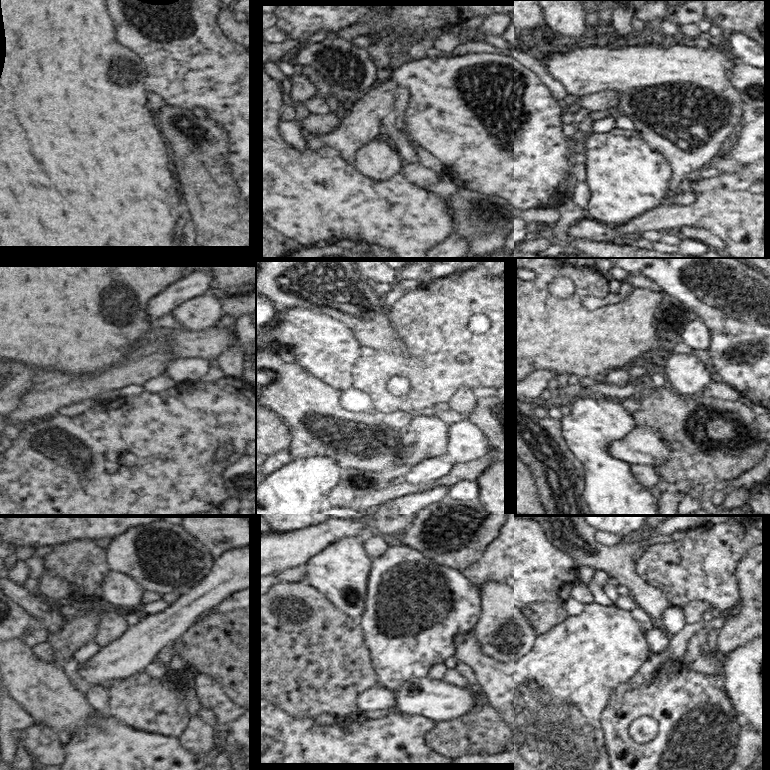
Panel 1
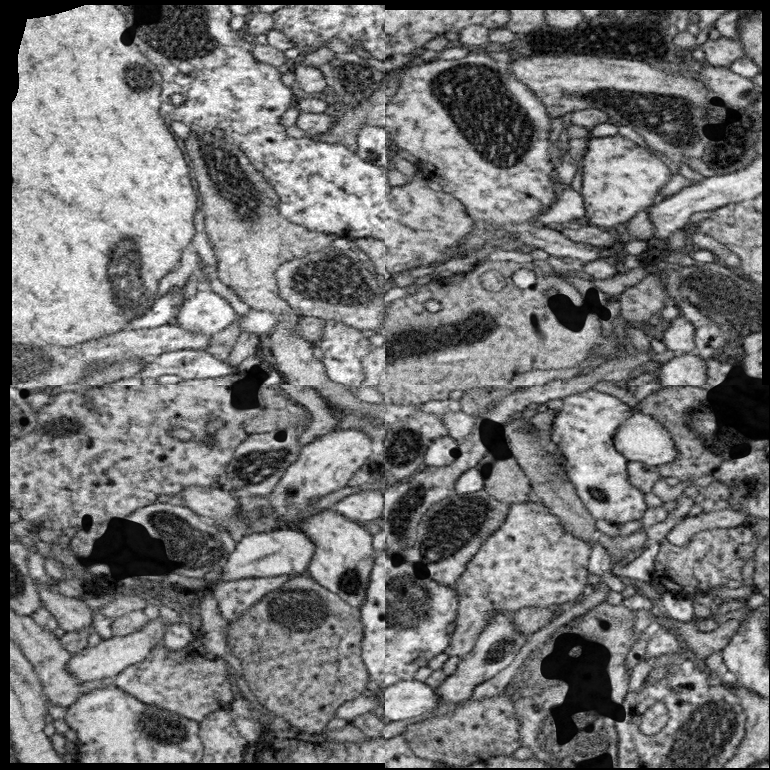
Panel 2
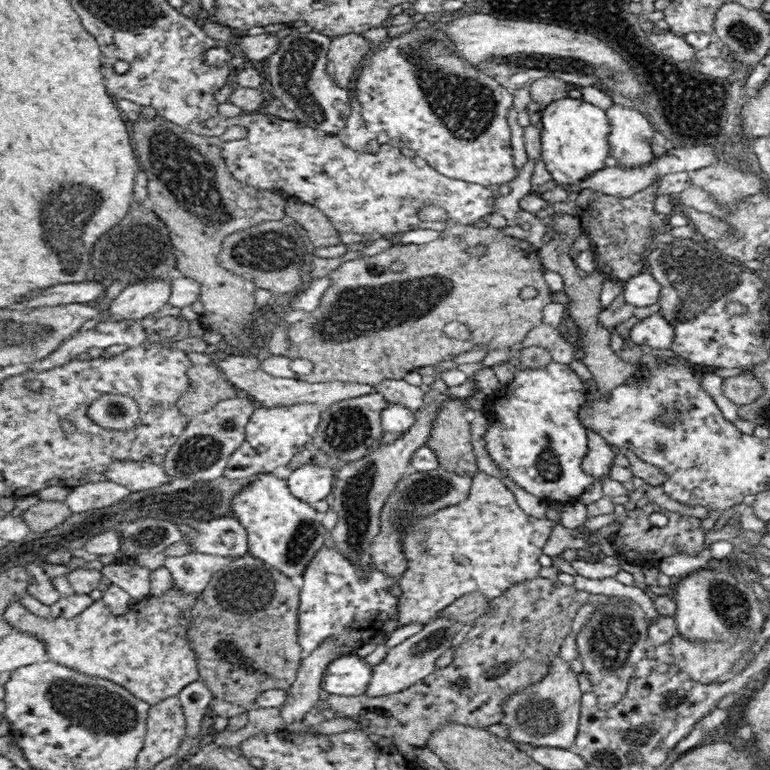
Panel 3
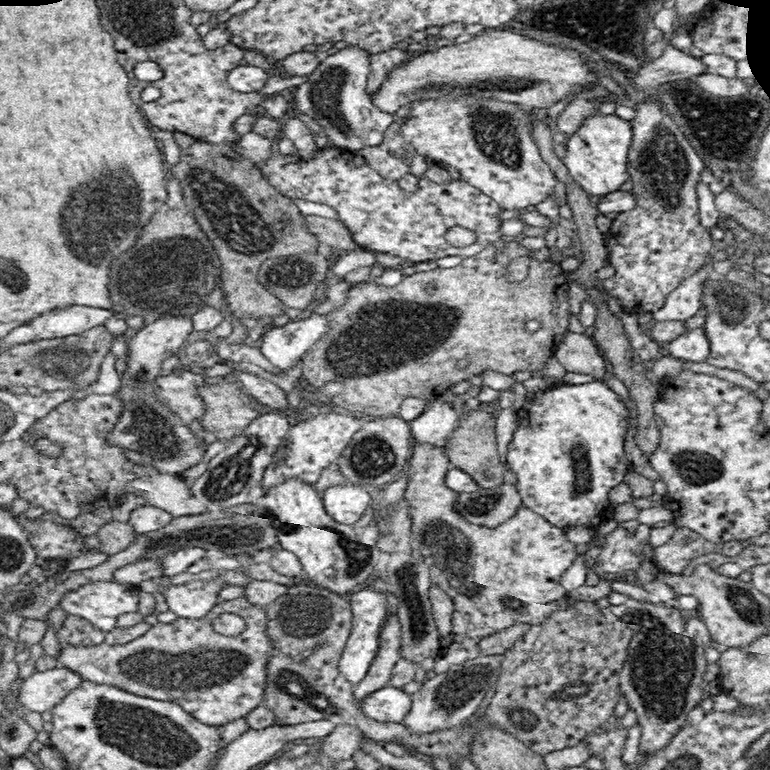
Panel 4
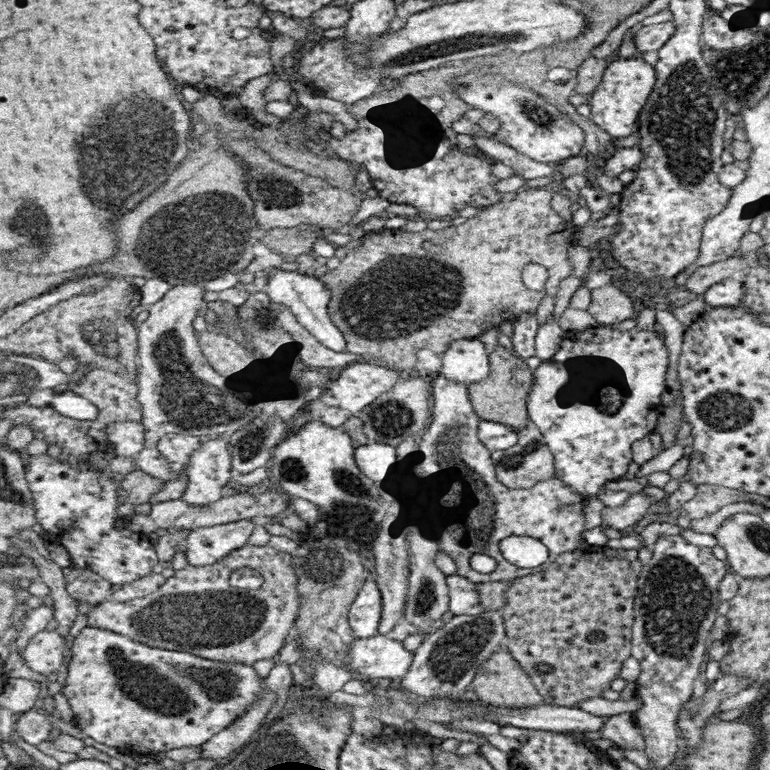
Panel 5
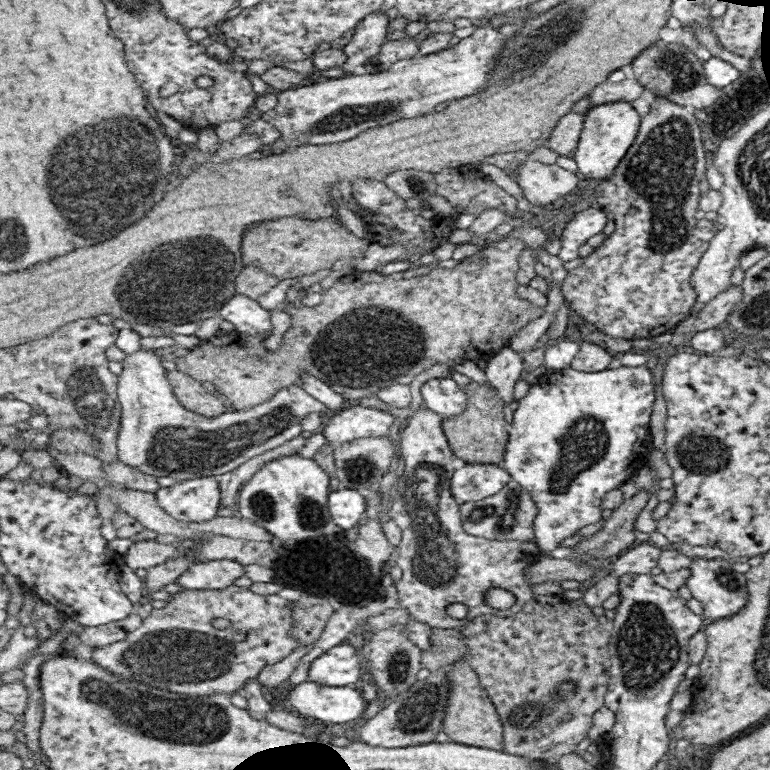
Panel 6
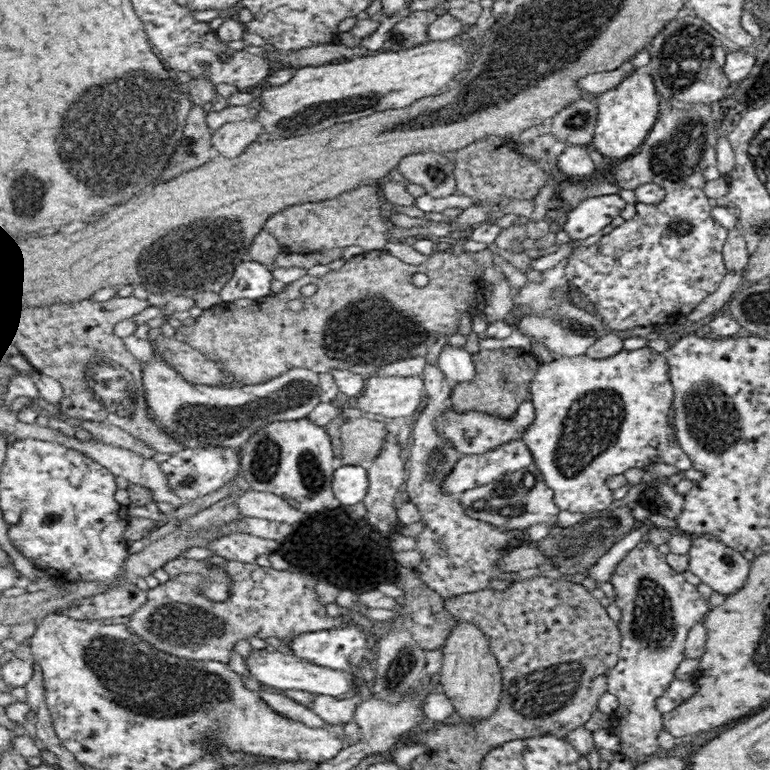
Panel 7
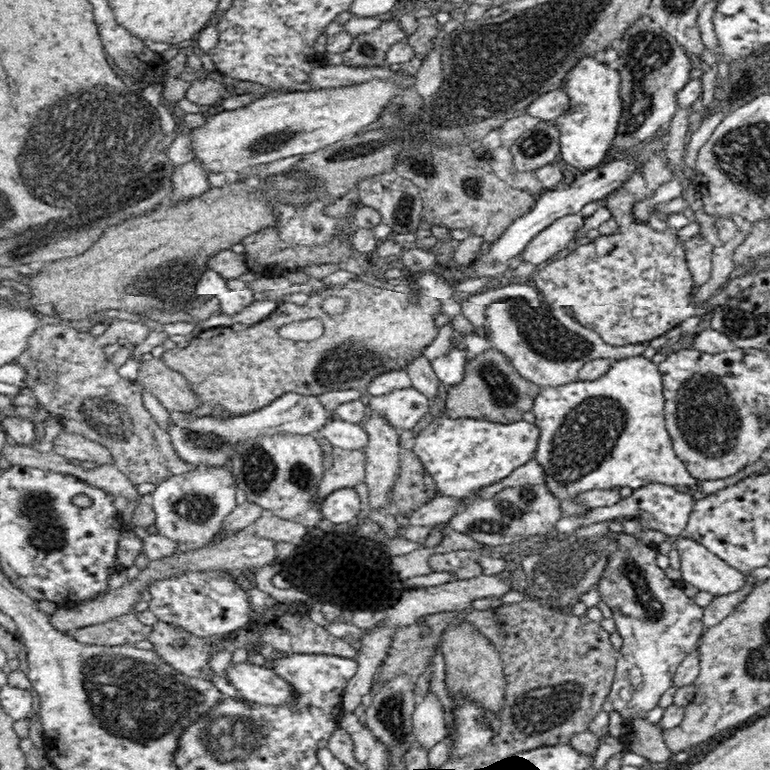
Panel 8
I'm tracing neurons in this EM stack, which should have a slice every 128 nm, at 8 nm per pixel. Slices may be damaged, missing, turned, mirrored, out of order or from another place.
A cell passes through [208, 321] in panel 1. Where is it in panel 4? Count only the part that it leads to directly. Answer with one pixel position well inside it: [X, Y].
[151, 432]

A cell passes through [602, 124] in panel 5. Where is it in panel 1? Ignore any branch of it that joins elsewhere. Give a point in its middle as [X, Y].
[627, 176]

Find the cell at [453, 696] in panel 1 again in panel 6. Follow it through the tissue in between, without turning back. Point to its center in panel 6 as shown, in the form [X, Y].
[329, 704]

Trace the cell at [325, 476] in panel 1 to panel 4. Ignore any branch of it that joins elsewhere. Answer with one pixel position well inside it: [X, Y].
[319, 441]

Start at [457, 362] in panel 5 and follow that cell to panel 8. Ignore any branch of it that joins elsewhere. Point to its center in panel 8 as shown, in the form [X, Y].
[451, 369]

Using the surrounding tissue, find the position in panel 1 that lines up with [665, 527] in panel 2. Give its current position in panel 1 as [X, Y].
[659, 533]

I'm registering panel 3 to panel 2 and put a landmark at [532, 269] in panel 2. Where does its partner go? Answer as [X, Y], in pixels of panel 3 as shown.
[495, 235]

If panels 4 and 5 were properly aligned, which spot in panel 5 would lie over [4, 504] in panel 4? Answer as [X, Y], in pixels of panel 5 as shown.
[16, 461]

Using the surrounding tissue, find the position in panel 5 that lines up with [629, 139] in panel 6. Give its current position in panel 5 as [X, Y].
[644, 88]

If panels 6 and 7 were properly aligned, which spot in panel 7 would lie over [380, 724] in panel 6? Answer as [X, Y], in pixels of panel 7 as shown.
[387, 703]

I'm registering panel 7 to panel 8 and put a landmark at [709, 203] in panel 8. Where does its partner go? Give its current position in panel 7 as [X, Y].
[739, 189]

